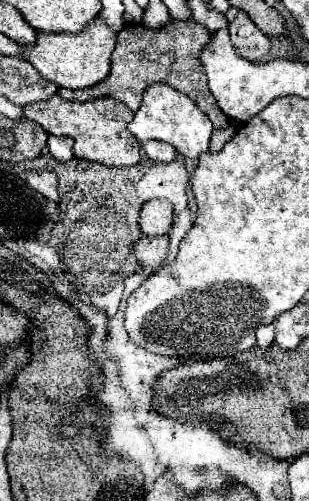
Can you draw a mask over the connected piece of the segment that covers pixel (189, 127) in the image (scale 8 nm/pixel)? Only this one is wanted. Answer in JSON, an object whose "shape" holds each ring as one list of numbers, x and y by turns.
{"shape":[[152,83,144,95,142,95,142,105,134,113,134,119,128,123,128,131,138,137,138,141,146,139,156,139,156,141,166,141,176,147,176,151,184,157,196,159,200,153,208,151,210,135,212,135,212,121,196,107,188,95,176,91,174,87,166,83]]}

